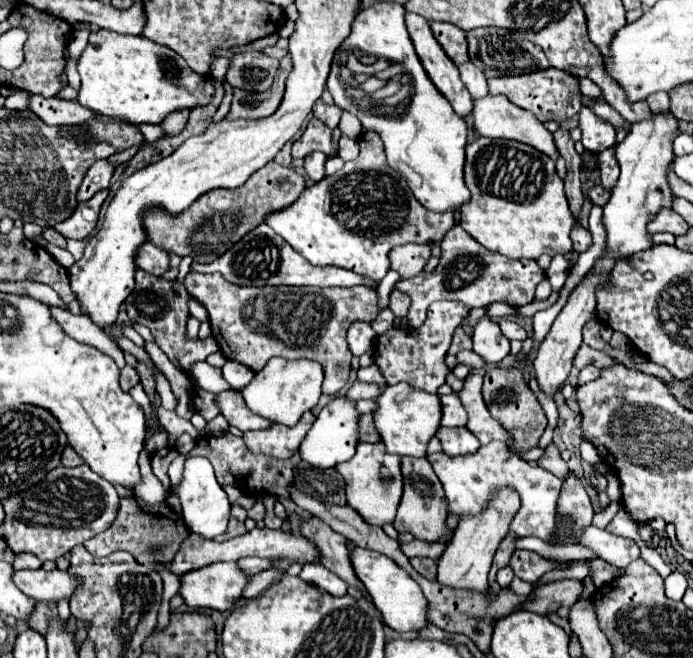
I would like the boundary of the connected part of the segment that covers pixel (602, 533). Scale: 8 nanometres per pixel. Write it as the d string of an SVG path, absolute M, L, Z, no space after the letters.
M589 525L583 531L579 543L591 547L603 561L607 561L619 569L625 569L629 563L633 563L641 555L639 547L631 539L617 537L605 529L595 527L595 525Z

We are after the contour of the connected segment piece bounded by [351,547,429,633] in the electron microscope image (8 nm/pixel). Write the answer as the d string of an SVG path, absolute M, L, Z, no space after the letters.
M357 547L353 551L351 563L353 563L355 575L365 585L373 605L383 615L383 623L387 627L391 627L393 631L399 631L399 633L407 633L407 631L421 631L421 629L425 629L429 625L429 619L427 619L427 599L421 593L421 587L393 559L377 553L377 551L365 551L365 549Z

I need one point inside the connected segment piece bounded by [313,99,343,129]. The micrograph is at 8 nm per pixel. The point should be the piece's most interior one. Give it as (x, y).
(330, 114)

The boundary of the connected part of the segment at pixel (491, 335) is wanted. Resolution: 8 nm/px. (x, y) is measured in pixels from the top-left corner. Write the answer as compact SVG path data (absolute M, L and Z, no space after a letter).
M483 317L475 325L473 351L485 359L485 363L499 363L509 355L509 339L501 333L499 323Z

